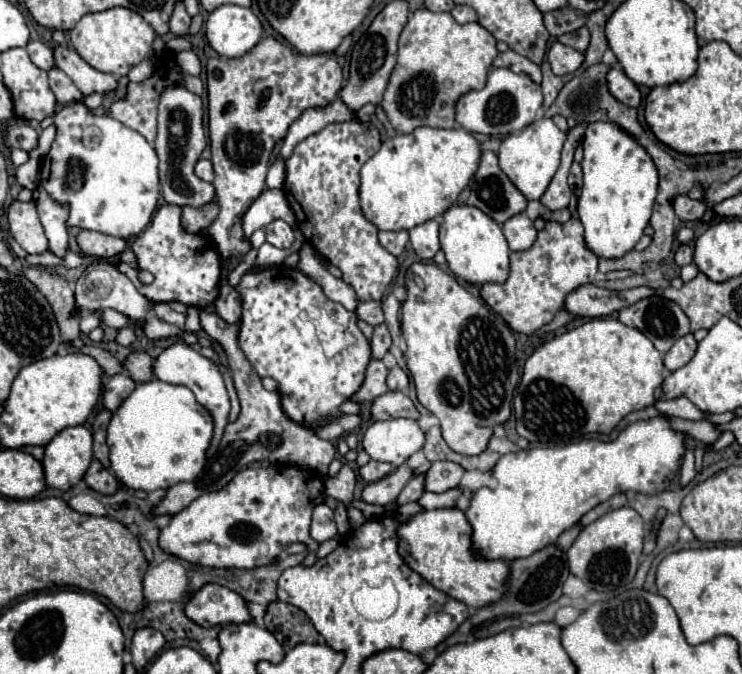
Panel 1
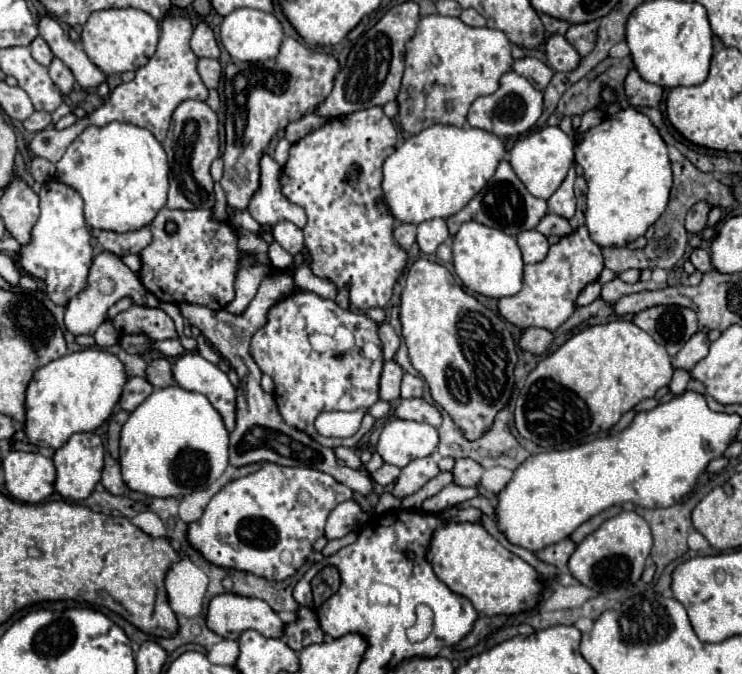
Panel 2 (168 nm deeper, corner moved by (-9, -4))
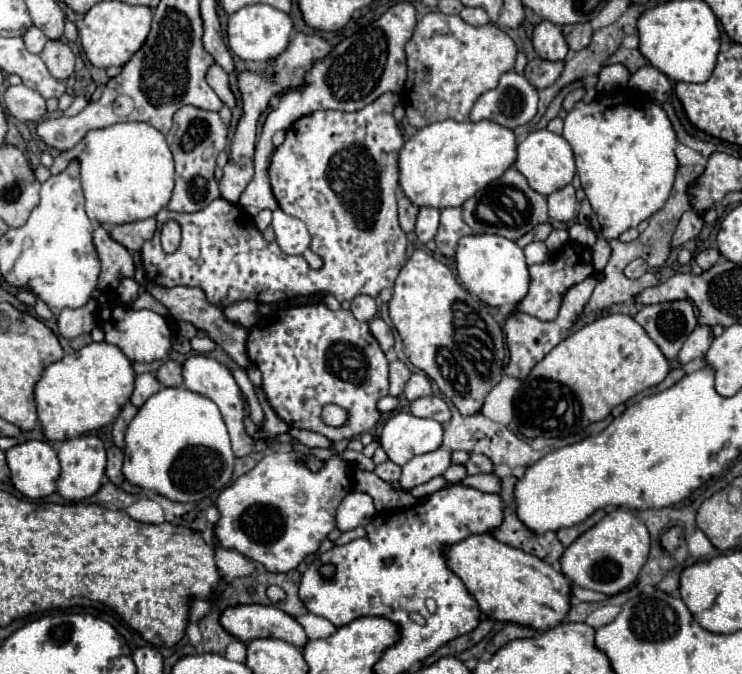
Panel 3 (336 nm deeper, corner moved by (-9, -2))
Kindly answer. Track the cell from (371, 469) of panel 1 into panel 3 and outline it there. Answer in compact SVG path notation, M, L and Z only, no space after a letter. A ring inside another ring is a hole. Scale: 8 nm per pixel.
M387 460L379 466L375 466L375 474L385 482L397 482L399 476L401 476L401 468L397 464L393 464L391 460Z

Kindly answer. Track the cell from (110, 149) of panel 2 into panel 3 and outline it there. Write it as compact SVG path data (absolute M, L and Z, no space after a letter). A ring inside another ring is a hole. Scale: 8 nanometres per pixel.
M121 122L87 132L75 148L65 150L55 158L51 174L63 172L73 158L81 162L81 186L85 192L87 216L99 224L115 226L153 218L161 208L167 206L171 198L171 150L165 142L165 136L145 122Z

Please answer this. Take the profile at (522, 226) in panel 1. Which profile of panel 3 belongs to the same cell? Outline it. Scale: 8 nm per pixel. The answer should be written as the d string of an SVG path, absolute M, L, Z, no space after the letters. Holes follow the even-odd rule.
M531 242L527 244L525 248L525 258L527 258L527 264L541 264L541 262L547 262L549 260L549 250L545 246L545 242Z

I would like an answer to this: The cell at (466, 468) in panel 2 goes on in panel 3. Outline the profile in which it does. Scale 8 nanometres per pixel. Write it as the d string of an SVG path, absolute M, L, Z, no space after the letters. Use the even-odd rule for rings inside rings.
M471 454L467 464L465 464L465 470L467 470L467 476L475 476L475 474L489 474L493 472L493 464L487 456L481 456L481 454Z

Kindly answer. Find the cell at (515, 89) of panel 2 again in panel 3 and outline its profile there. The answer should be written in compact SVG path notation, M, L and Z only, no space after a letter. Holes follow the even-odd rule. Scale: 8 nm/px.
M511 70L501 76L497 88L477 98L469 120L491 120L513 130L533 120L537 114L537 102L537 88L531 86L523 74Z

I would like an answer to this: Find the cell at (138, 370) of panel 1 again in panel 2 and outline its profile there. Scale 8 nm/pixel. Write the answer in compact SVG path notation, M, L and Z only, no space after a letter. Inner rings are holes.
M165 358L153 360L147 366L147 380L155 388L167 388L167 386L171 386L175 380L173 380L173 370L171 370L169 360L165 360Z

